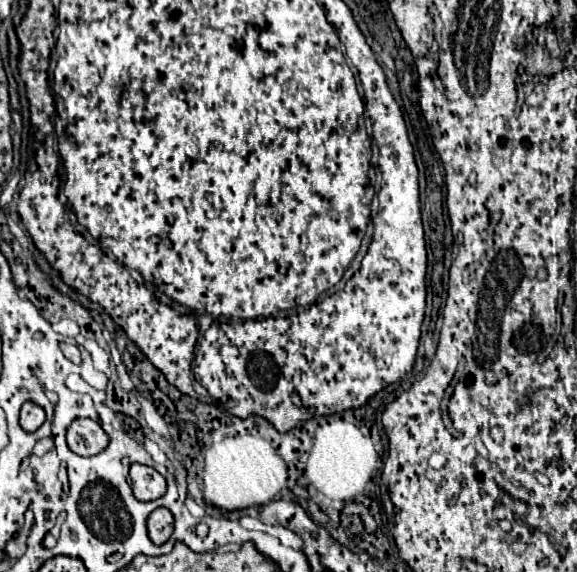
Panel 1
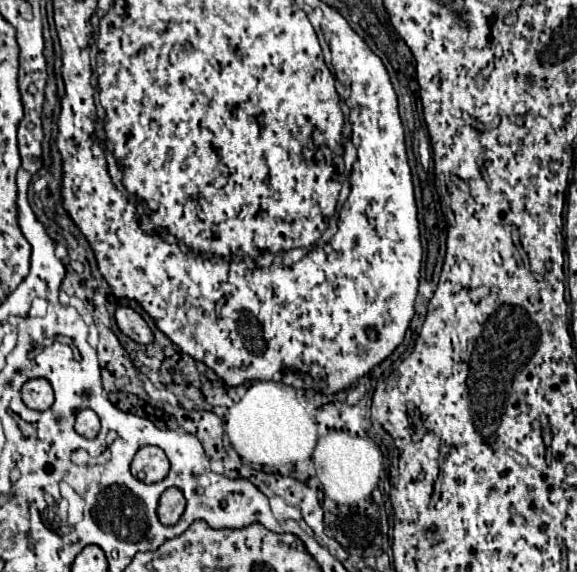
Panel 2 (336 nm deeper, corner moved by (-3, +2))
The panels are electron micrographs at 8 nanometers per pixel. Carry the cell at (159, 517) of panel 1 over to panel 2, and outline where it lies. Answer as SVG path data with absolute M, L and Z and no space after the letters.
M167 488L159 500L159 520L163 524L177 524L185 510L185 496L179 488Z

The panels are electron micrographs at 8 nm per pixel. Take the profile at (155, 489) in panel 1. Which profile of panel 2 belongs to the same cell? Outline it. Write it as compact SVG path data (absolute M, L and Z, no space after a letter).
M143 446L131 462L131 474L145 484L155 484L163 480L167 472L169 472L169 460L165 452L157 446Z

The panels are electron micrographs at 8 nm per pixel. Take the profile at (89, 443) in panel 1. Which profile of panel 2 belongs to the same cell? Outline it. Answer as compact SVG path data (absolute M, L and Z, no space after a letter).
M91 408L81 410L75 420L75 432L85 438L95 438L99 432L99 416Z

